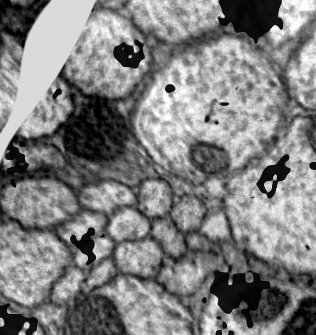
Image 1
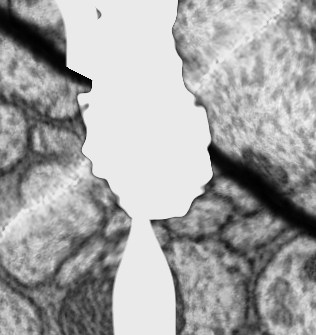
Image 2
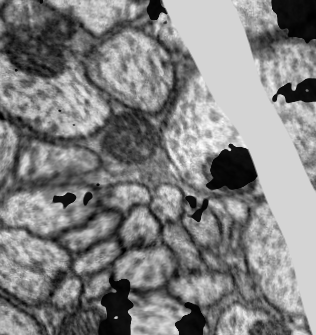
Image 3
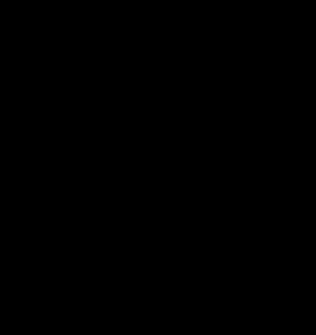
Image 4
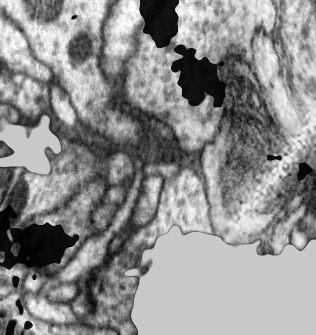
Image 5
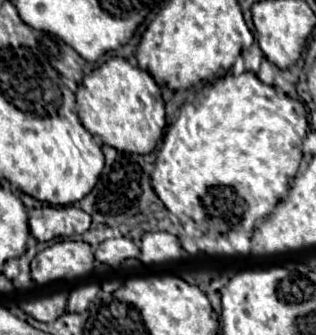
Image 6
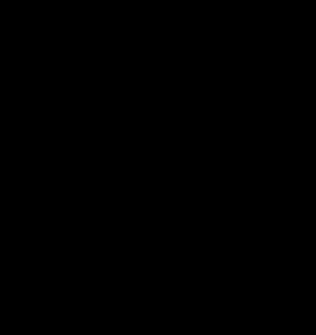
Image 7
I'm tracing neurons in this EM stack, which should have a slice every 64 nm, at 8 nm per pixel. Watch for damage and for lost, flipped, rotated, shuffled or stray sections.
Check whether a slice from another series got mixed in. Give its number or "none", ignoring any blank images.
5

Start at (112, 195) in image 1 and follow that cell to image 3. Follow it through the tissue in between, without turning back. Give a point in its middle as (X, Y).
(126, 196)

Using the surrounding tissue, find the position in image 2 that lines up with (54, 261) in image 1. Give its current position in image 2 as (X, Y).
(80, 231)

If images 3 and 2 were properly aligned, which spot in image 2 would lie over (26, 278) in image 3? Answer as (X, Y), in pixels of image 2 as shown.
(34, 253)

